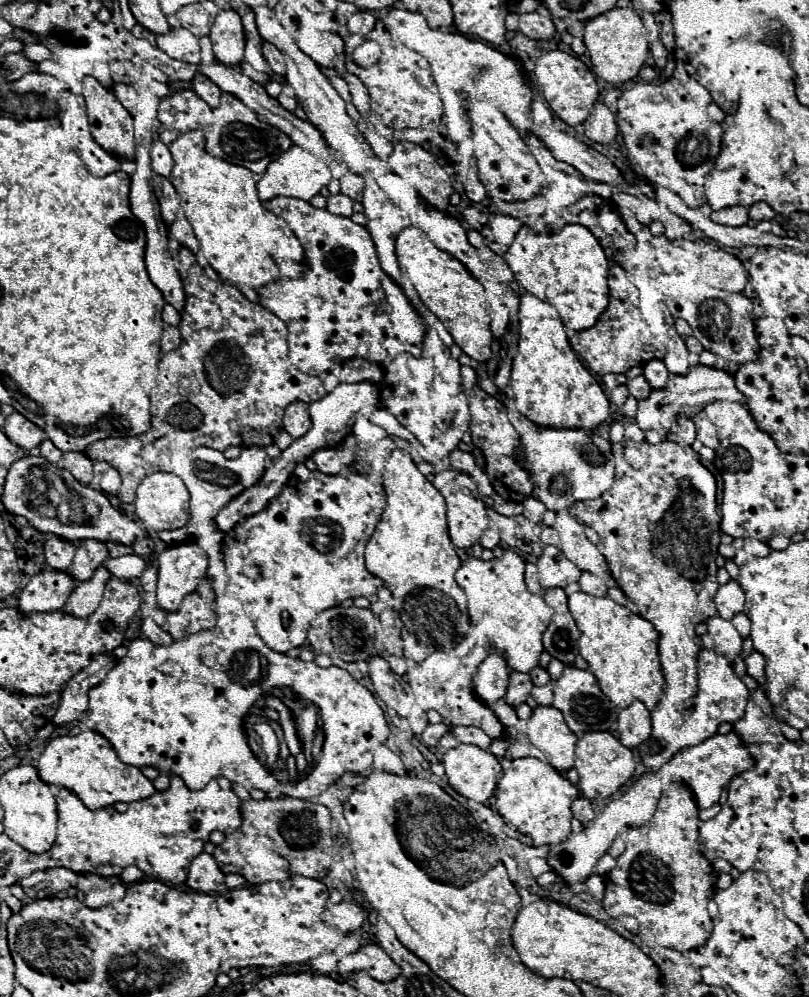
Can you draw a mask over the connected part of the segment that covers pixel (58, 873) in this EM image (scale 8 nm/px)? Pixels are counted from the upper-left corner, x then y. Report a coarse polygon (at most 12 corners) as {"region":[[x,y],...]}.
{"region":[[65,868],[35,872],[21,886],[47,882],[53,892],[75,886],[75,874]]}

